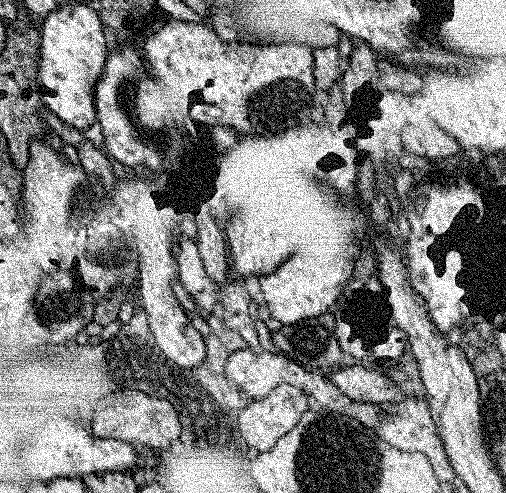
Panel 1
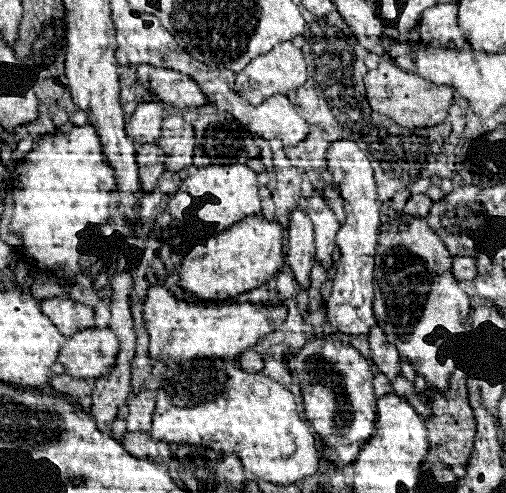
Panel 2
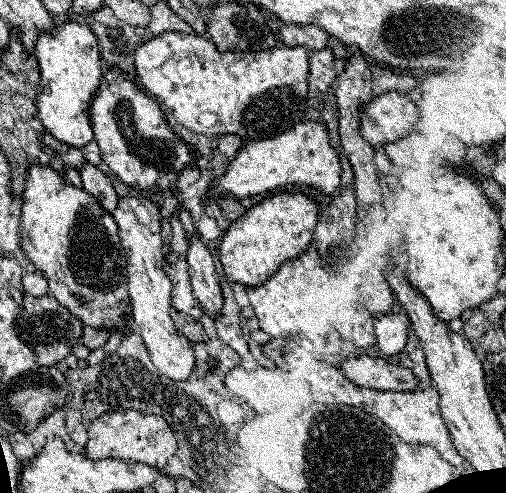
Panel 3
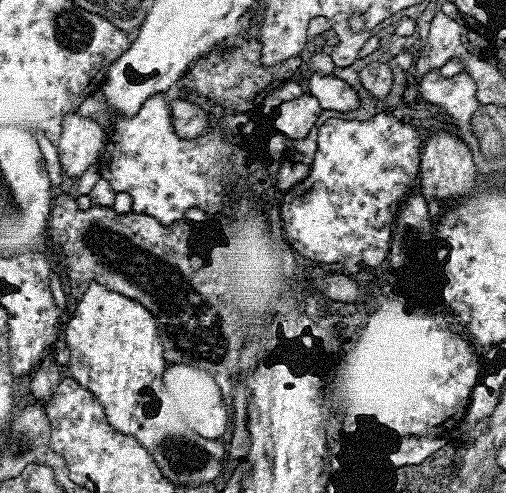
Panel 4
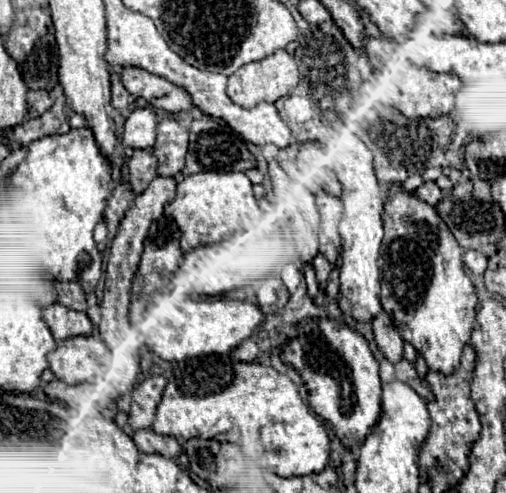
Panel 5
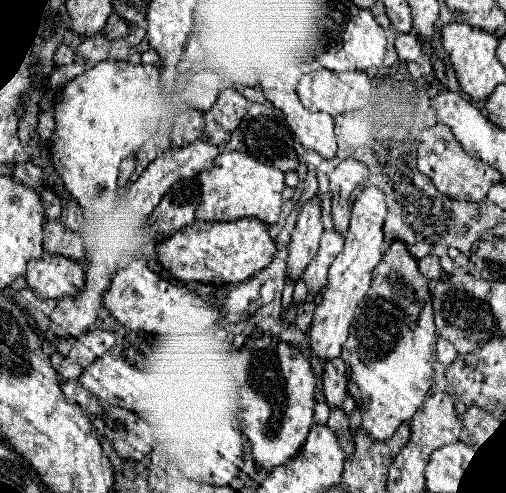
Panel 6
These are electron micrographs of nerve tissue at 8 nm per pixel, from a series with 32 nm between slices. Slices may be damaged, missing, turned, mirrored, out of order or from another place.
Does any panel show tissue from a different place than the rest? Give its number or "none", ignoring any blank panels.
4

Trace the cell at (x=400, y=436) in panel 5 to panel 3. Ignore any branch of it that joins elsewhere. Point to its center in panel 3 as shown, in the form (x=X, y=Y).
(x=67, y=59)

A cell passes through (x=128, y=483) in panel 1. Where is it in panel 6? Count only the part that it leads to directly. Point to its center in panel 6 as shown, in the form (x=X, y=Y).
(x=504, y=106)

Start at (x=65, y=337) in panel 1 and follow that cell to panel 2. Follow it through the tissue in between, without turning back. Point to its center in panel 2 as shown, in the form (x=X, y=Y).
(x=458, y=219)

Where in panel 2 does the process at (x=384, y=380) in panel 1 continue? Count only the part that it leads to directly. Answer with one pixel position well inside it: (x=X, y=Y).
(x=179, y=90)

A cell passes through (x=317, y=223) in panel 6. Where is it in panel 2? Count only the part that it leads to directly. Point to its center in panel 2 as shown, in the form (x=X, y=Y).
(x=301, y=231)

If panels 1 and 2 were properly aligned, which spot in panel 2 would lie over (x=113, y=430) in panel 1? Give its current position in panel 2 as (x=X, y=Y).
(x=431, y=90)

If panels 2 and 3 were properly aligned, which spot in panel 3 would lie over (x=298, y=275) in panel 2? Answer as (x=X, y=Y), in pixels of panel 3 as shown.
(x=197, y=239)

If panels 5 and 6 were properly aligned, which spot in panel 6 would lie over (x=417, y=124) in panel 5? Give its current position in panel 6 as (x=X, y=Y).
(x=443, y=201)

